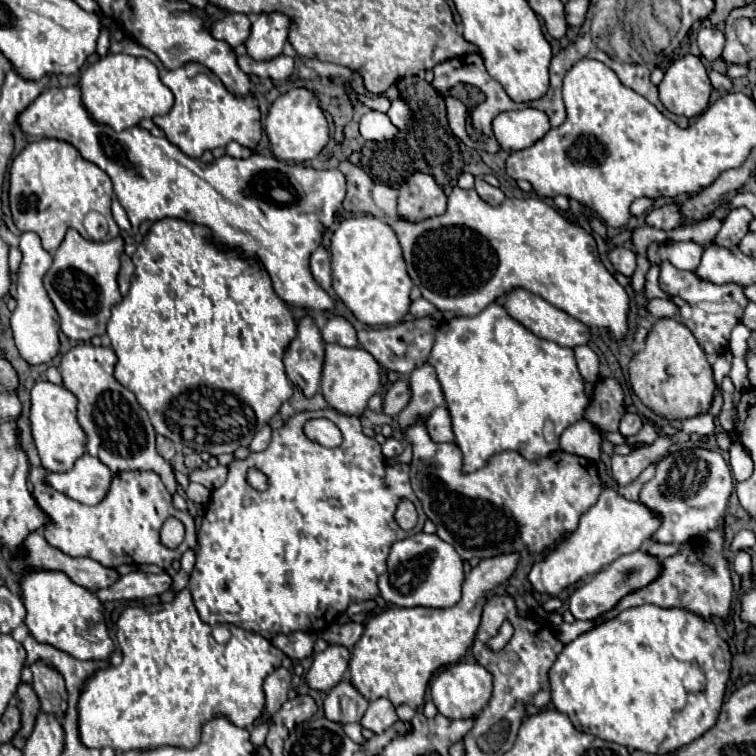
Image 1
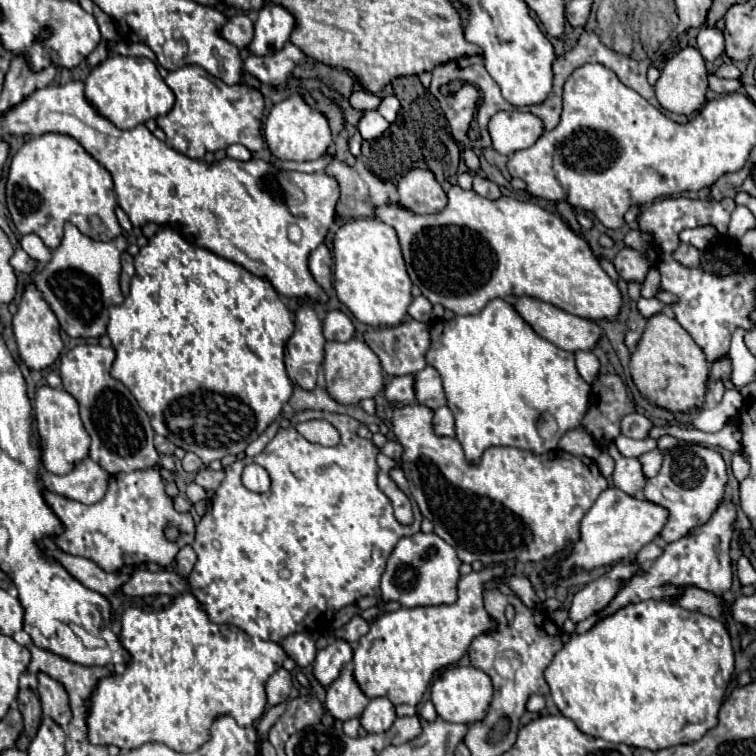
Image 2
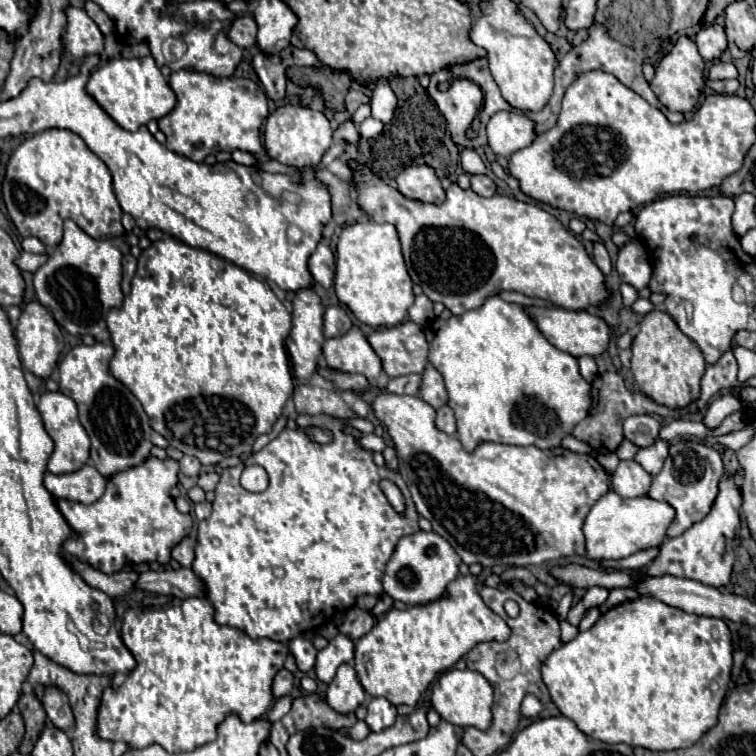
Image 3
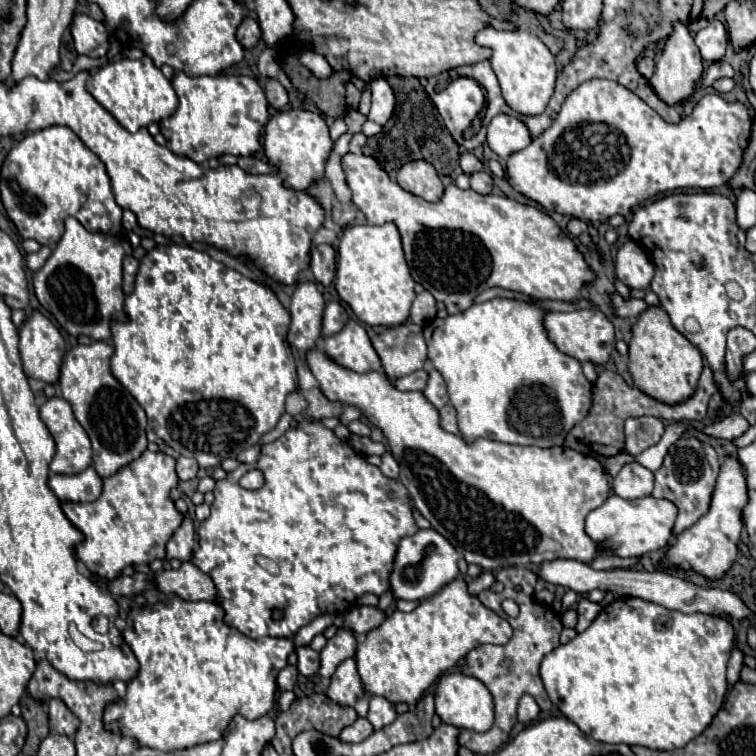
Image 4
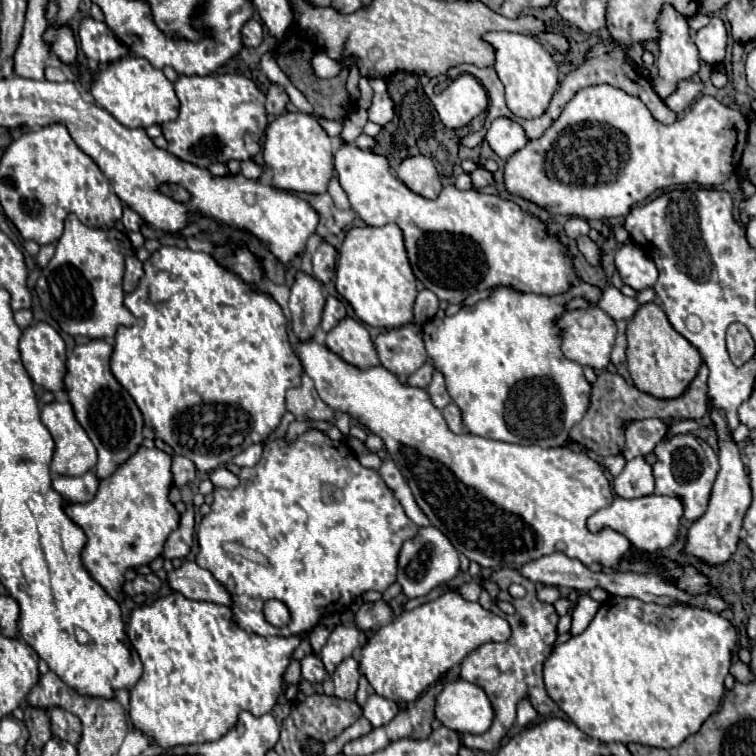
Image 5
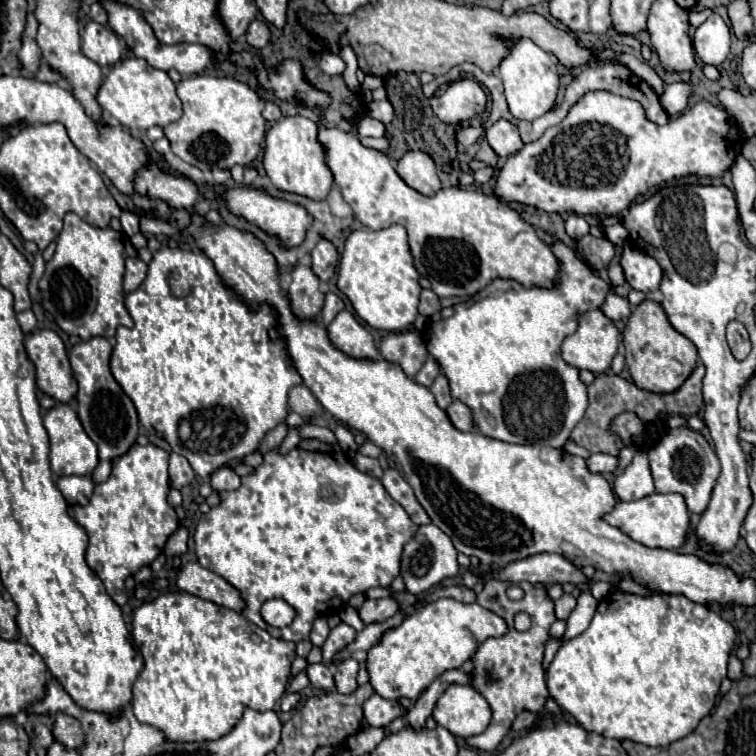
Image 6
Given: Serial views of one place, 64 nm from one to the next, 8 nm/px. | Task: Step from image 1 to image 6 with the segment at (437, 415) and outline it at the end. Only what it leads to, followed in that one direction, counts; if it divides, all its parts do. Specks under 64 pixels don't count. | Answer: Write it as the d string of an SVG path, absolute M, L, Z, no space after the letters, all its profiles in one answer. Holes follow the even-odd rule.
M454 400L454 402L446 408L446 414L448 414L448 418L450 418L450 422L452 422L452 426L454 426L456 430L460 430L460 432L470 432L470 430L474 430L472 416L470 416L470 412L468 412L468 406L464 406L462 402Z

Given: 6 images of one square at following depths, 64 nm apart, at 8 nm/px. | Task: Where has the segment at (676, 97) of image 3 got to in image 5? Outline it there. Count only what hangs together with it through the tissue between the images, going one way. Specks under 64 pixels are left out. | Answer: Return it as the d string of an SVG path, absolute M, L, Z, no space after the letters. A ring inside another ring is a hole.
M664 6L660 20L658 20L658 30L660 30L660 56L656 60L658 66L658 76L652 78L652 86L656 90L656 94L666 100L670 94L674 94L678 90L678 82L692 78L694 74L698 74L700 70L700 56L698 56L698 48L692 44L690 32L688 32L688 22L684 16L680 16L672 6Z

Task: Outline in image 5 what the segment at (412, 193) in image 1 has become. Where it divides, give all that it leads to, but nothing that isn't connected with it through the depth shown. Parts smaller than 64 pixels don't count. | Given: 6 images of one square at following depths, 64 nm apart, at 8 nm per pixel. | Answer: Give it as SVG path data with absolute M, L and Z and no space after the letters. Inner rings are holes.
M412 156L402 160L396 174L398 174L398 180L404 182L412 192L428 200L434 200L442 190L438 172L428 156Z

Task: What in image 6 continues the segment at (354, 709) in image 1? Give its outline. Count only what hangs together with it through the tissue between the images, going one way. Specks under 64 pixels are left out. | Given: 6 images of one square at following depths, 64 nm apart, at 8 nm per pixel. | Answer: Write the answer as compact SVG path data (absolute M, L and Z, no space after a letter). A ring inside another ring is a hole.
M354 658L342 660L342 662L334 668L336 690L338 690L340 694L352 694L352 692L358 688L356 676L358 676L358 662L356 662Z

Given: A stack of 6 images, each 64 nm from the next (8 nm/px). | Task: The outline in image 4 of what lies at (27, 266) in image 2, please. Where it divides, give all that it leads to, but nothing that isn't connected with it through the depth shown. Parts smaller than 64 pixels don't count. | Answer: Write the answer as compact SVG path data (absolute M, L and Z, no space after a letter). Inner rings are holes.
M42 246L40 248L40 252L34 252L34 254L26 254L24 256L24 262L26 262L26 266L30 268L30 270L40 270L42 266L44 266L44 262L46 262L46 258L50 256L50 248L48 246Z

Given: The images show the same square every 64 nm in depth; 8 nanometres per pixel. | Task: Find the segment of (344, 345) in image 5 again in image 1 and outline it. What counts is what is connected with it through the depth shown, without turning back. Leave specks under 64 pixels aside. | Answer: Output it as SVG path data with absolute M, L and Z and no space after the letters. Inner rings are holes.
M326 344L326 360L322 370L322 396L340 414L360 416L364 414L368 400L382 390L380 364L374 356L362 348L340 348L338 344Z

